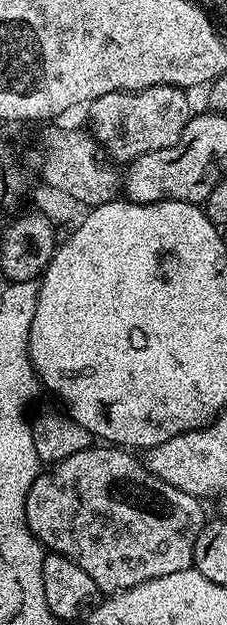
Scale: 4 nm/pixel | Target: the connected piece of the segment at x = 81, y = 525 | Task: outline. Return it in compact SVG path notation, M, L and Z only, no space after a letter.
M96 447L84 449L67 459L50 464L46 468L49 469L46 473L45 470L38 472L35 483L31 483L31 487L27 491L27 503L25 504L27 527L37 536L37 540L48 552L57 553L61 557L71 559L71 563L83 567L83 571L87 571L87 575L91 575L91 579L95 579L98 590L105 595L122 593L124 589L130 589L139 583L147 583L147 579L159 579L163 575L171 575L175 571L190 568L193 563L195 539L199 539L199 531L205 526L207 520L207 514L201 510L202 502L198 498L192 497L187 491L171 487L171 483L163 483L163 479L155 476L142 462L140 465L133 458L136 456L130 450L124 447L101 448L105 449L96 449Z

